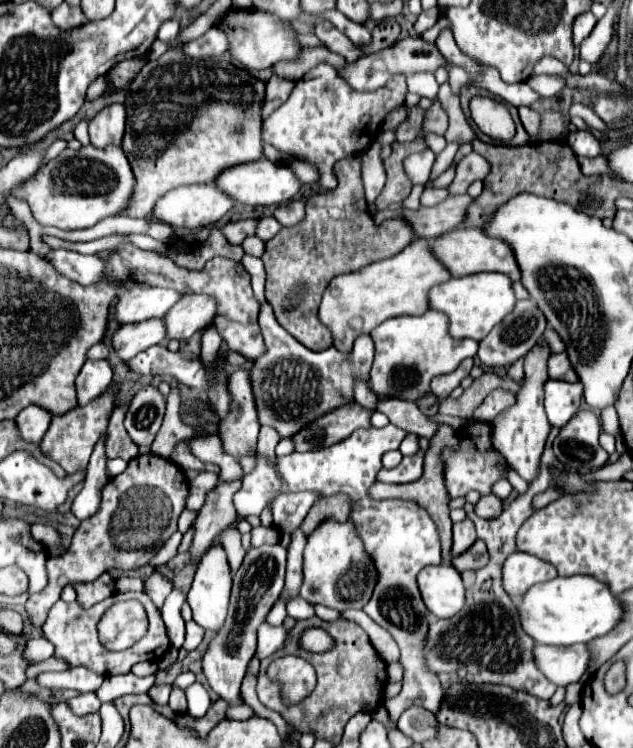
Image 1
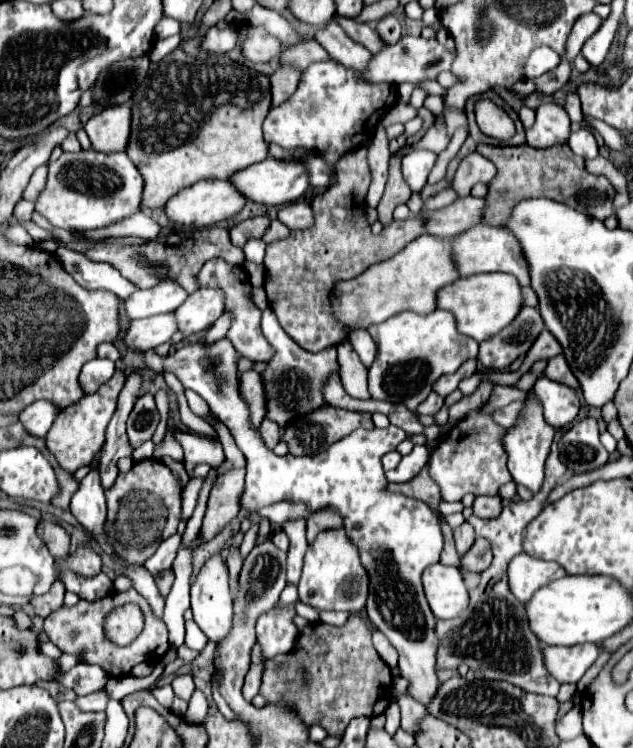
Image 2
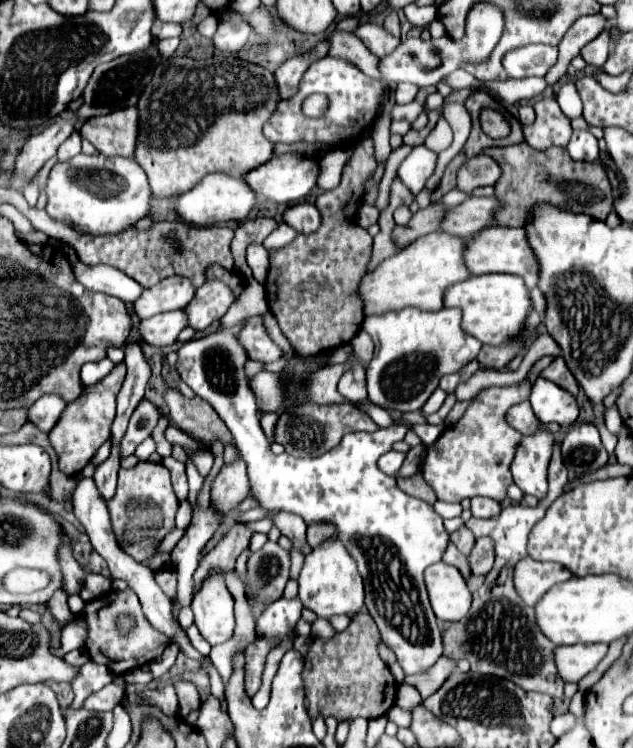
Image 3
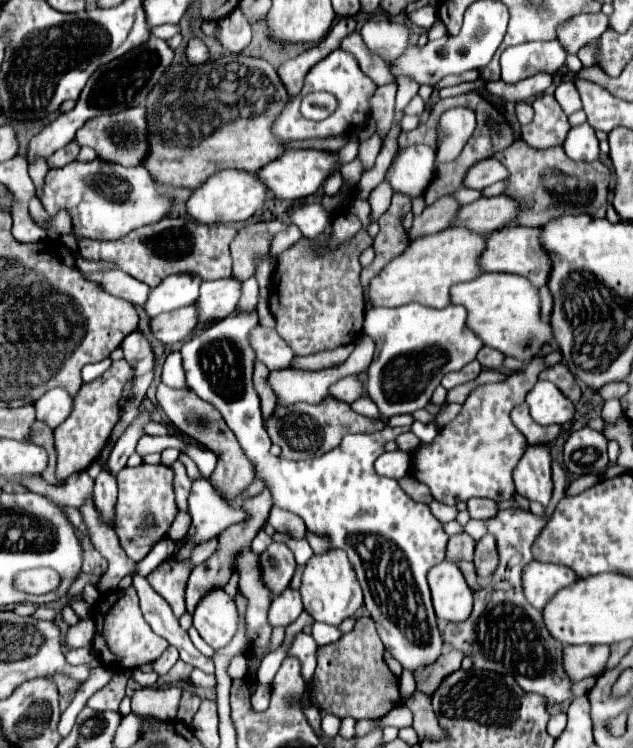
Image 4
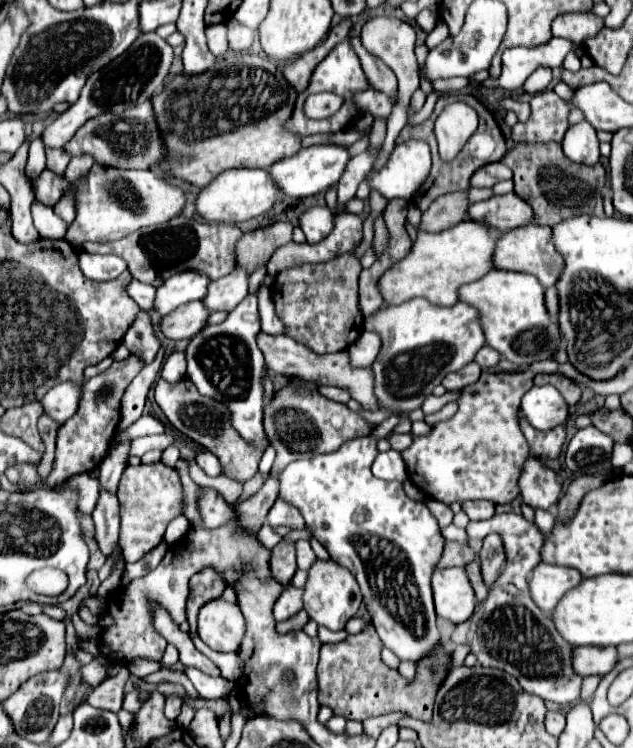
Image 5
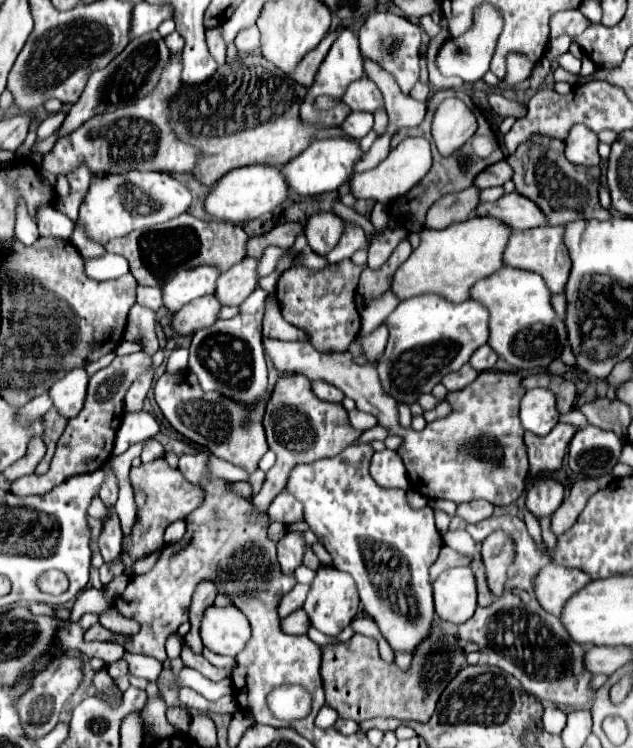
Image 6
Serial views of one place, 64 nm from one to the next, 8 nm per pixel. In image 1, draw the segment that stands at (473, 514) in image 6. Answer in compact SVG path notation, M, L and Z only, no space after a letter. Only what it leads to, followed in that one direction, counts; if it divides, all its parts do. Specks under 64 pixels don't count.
M482 496L478 502L476 502L476 508L474 512L480 516L480 518L496 518L500 516L502 512L502 500L498 496Z

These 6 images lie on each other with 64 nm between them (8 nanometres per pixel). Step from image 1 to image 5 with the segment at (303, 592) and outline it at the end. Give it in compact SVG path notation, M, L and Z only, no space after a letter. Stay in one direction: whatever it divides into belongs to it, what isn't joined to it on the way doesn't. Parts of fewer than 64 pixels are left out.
M316 560L308 572L308 582L304 586L304 610L308 616L318 624L332 632L344 630L346 622L358 612L362 604L362 594L356 584L356 578L346 570L340 568L334 560Z

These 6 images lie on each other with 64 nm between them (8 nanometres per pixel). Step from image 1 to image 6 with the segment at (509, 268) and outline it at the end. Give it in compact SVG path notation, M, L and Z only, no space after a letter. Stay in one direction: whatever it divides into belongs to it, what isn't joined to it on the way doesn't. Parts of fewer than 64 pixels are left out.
M544 226L544 228L530 228L528 232L514 232L512 240L508 242L508 252L504 254L504 260L512 268L532 270L544 276L548 288L552 294L564 294L566 282L570 276L572 260L568 254L568 248L564 246L564 228L562 226Z

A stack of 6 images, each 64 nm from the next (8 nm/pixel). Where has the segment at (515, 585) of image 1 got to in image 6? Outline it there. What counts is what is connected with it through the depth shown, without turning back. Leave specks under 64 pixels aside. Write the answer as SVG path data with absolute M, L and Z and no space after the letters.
M548 564L536 576L536 596L546 612L560 616L564 604L590 582L592 578L578 568Z

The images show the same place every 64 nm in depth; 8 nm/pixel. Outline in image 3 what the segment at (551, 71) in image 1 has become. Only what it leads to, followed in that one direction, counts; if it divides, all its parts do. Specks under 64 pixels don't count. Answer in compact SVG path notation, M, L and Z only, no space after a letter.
M528 44L516 50L510 50L502 66L508 78L526 78L529 76L546 76L546 72L556 64L558 48L550 44Z

